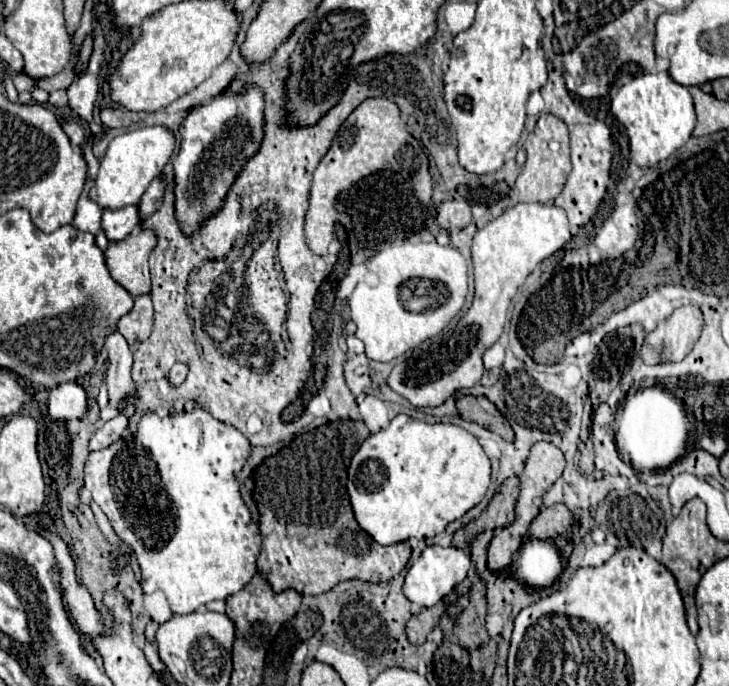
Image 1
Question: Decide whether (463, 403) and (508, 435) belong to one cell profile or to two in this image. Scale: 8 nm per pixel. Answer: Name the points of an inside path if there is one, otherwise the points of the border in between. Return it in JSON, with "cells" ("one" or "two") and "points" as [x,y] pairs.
{"cells":"one","points":[[486,417]]}

